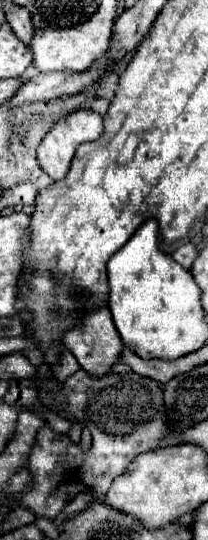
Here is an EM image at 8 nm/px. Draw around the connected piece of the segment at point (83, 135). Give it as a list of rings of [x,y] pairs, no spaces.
[[[78,109],[60,119],[38,145],[38,161],[46,175],[54,181],[64,179],[74,151],[80,143],[98,139],[102,135],[102,117],[92,109]]]

